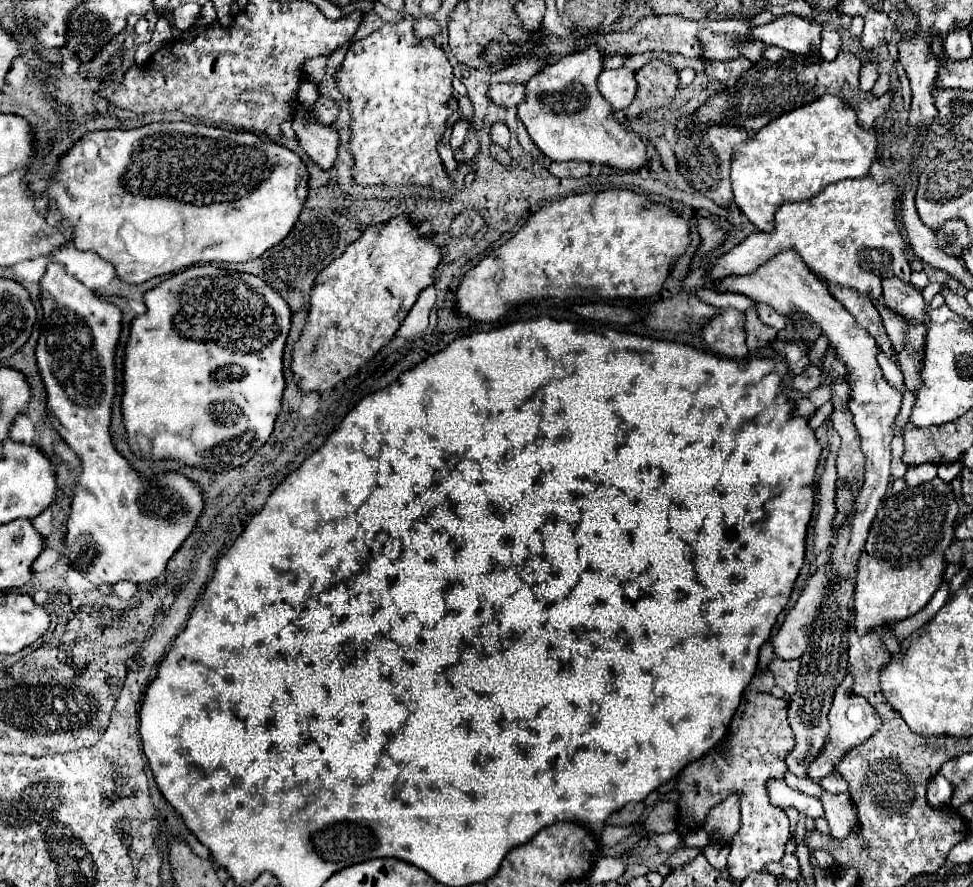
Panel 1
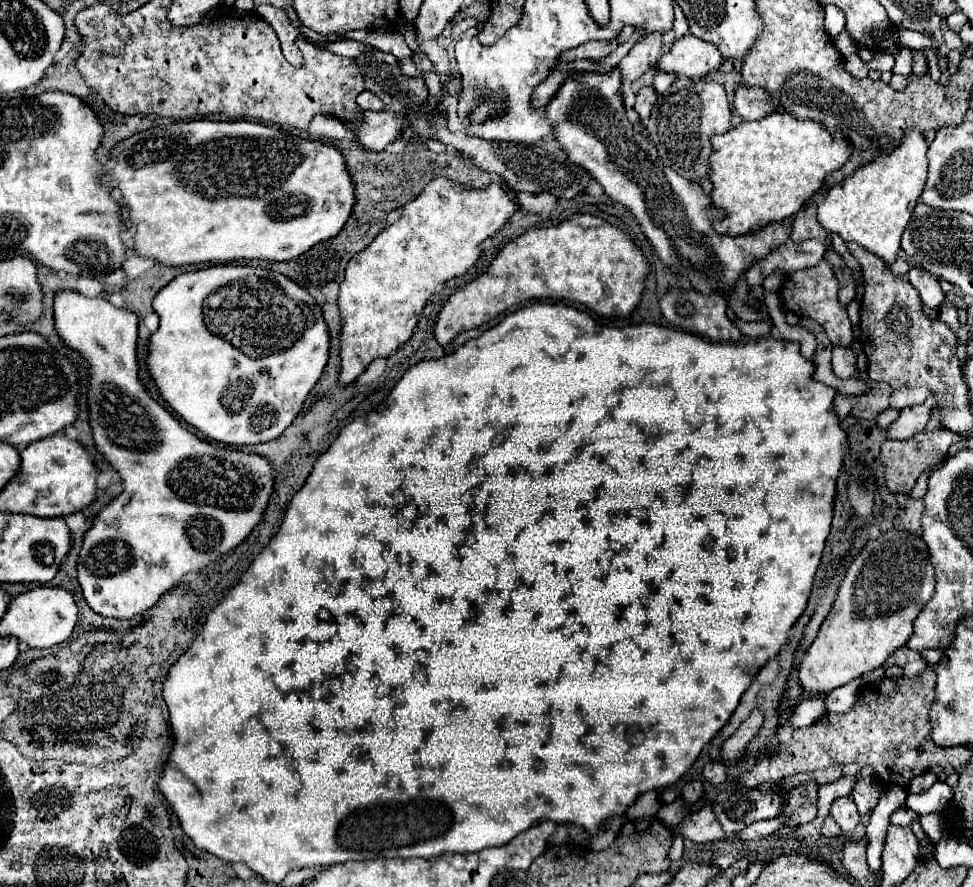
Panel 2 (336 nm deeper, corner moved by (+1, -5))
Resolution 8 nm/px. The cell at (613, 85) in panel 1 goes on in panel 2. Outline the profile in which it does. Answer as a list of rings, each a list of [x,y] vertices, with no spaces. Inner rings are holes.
[[[647,34],[645,40],[637,42],[631,52],[619,62],[621,68],[621,82],[633,84],[639,80],[653,62],[657,62],[661,56],[661,34]]]

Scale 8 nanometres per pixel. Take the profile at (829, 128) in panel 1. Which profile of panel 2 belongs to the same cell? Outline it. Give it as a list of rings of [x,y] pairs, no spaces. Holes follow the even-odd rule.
[[[771,112],[753,122],[741,122],[727,134],[711,138],[711,200],[725,208],[727,218],[717,226],[719,234],[747,234],[769,222],[781,222],[797,214],[831,172],[853,154],[845,134],[829,134],[821,122],[795,120],[787,112]]]

